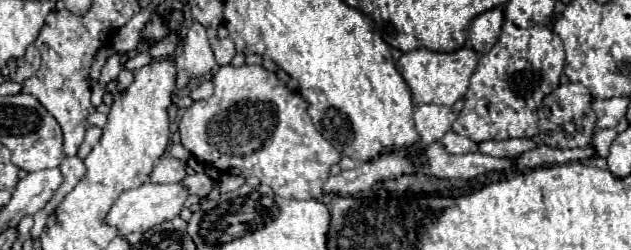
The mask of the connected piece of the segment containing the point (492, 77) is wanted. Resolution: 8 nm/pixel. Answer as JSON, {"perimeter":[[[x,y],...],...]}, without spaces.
{"perimeter":[[[505,22],[497,44],[479,58],[477,70],[471,76],[469,90],[465,94],[465,108],[459,114],[459,124],[453,126],[457,134],[471,138],[473,142],[485,140],[507,140],[507,138],[533,138],[537,134],[537,108],[541,100],[559,86],[559,76],[563,70],[565,52],[561,38],[549,30],[547,26],[531,26],[527,30],[515,26],[513,22]]]}

